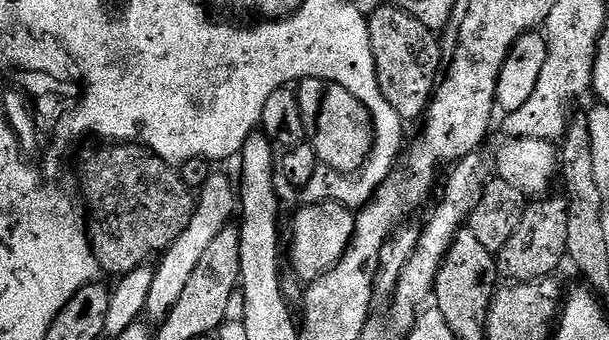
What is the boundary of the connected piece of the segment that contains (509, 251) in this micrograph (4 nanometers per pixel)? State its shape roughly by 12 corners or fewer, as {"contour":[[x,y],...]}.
{"contour":[[531,200],[497,250],[514,283],[557,274],[567,260],[570,202]]}

